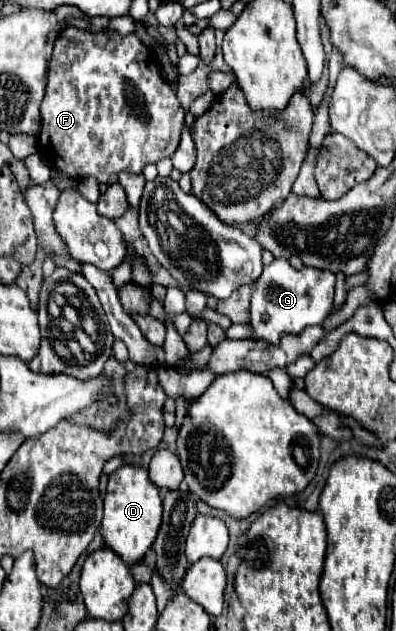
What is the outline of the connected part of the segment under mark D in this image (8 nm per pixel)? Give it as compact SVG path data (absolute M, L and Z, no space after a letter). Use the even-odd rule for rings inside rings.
M124 464L110 474L108 490L104 496L104 520L102 534L104 544L114 550L126 564L136 564L144 558L148 548L154 544L158 528L162 522L162 498L158 486L154 486L148 478L148 470Z

